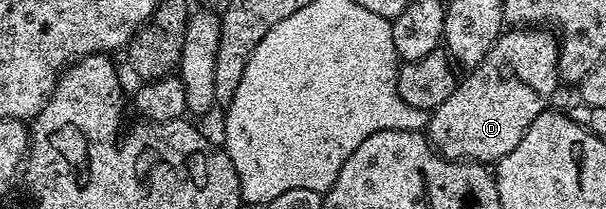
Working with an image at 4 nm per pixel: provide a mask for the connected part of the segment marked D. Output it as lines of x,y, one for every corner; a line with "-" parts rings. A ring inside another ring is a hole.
517,26
506,31
495,42
495,46
460,81
456,90
443,102
443,106
434,108
429,117
427,135
429,143
450,162
476,162
486,166
503,159
527,134
531,122
539,118
541,112
550,107
549,99
557,92
559,73
557,54
559,40
552,31
541,26

